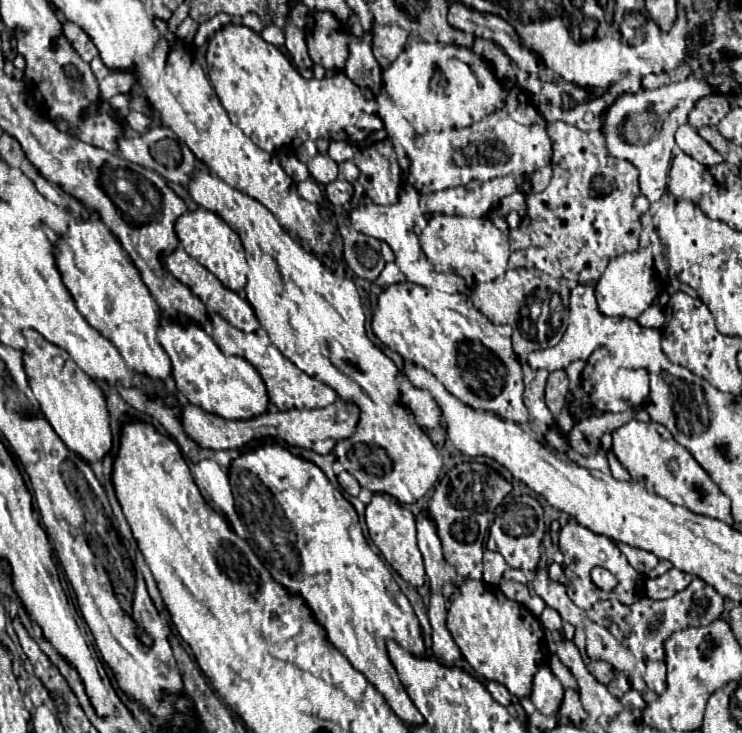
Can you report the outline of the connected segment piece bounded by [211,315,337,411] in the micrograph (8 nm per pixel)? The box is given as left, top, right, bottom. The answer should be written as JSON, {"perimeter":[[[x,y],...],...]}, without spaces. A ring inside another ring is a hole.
{"perimeter":[[[215,315],[211,317],[211,325],[213,325],[213,337],[215,343],[221,347],[221,351],[225,355],[237,355],[247,359],[263,377],[271,403],[279,409],[279,411],[289,411],[289,409],[315,409],[315,407],[327,407],[337,399],[337,393],[315,381],[313,377],[301,373],[293,363],[289,363],[269,341],[267,335],[255,335],[255,333],[243,333],[235,327],[231,327],[223,317]]]}

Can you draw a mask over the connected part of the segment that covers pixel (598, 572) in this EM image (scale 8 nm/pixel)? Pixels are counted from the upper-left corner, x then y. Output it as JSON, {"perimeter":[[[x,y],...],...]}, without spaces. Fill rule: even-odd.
{"perimeter":[[[595,567],[591,571],[591,581],[601,589],[601,591],[613,591],[613,587],[617,585],[615,577],[607,571],[607,569],[601,569],[601,567]]]}

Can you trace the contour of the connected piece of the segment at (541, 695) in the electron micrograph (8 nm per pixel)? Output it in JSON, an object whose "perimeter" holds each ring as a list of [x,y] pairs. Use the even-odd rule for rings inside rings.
{"perimeter":[[[543,663],[539,671],[533,677],[533,689],[529,695],[531,703],[543,713],[543,715],[553,715],[557,713],[561,699],[563,699],[563,685],[561,681],[551,673],[549,665]]]}

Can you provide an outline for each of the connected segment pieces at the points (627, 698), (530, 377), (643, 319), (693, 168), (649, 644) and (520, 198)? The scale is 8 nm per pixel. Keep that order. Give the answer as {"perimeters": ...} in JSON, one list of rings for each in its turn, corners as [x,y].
{"perimeters":[[[[629,689],[629,691],[623,695],[621,701],[623,701],[625,707],[631,707],[631,709],[643,709],[643,707],[645,707],[643,697],[641,697],[635,689]]],[[[523,363],[523,375],[525,375],[525,391],[523,391],[523,403],[537,423],[551,425],[553,415],[545,405],[545,381],[547,371],[545,369],[531,369],[527,363]]],[[[651,305],[651,307],[647,307],[647,311],[643,311],[643,315],[639,315],[637,323],[643,325],[643,327],[661,329],[663,323],[665,323],[665,313],[663,313],[663,309],[659,305]]],[[[677,151],[669,171],[667,189],[677,199],[687,199],[697,203],[705,197],[705,193],[717,191],[717,185],[709,173],[709,169],[695,161],[691,155]]],[[[693,579],[683,591],[675,593],[669,599],[653,601],[649,597],[641,597],[633,601],[631,605],[623,605],[619,599],[607,599],[595,603],[587,615],[609,629],[625,647],[631,649],[637,661],[647,661],[659,657],[663,651],[663,641],[667,635],[671,635],[677,629],[683,629],[687,625],[707,625],[715,621],[723,611],[723,599],[719,593],[715,593],[709,585],[705,585],[701,579]]],[[[515,191],[512,194],[505,196],[500,200],[498,207],[498,214],[505,218],[510,212],[517,212],[521,220],[528,213],[528,207],[526,204],[526,195],[529,193],[523,193],[521,191]]]]}

